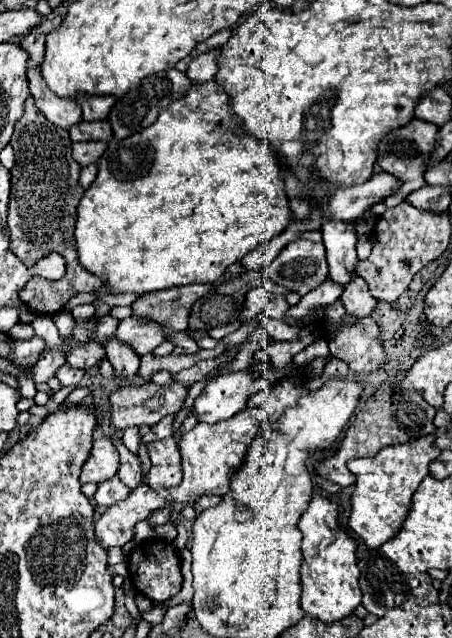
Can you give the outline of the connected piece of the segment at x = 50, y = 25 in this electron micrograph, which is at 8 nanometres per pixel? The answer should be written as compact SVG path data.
M56 18L54 20L44 20L42 24L38 24L34 30L30 30L28 34L22 36L20 46L22 50L28 52L28 66L40 66L44 60L44 40L46 34L50 34L56 28Z

